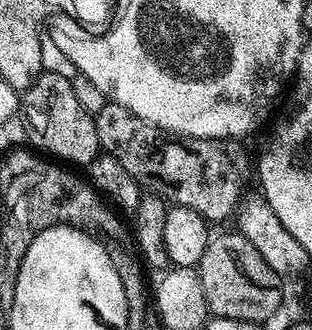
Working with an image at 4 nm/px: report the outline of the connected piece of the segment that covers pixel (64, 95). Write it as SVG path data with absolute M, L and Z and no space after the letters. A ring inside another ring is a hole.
M46 71L39 73L38 78L21 93L21 120L22 116L27 123L25 136L31 139L30 147L48 157L67 166L86 166L93 162L95 156L100 155L95 117L81 110L77 97L73 95L70 80L61 74Z

